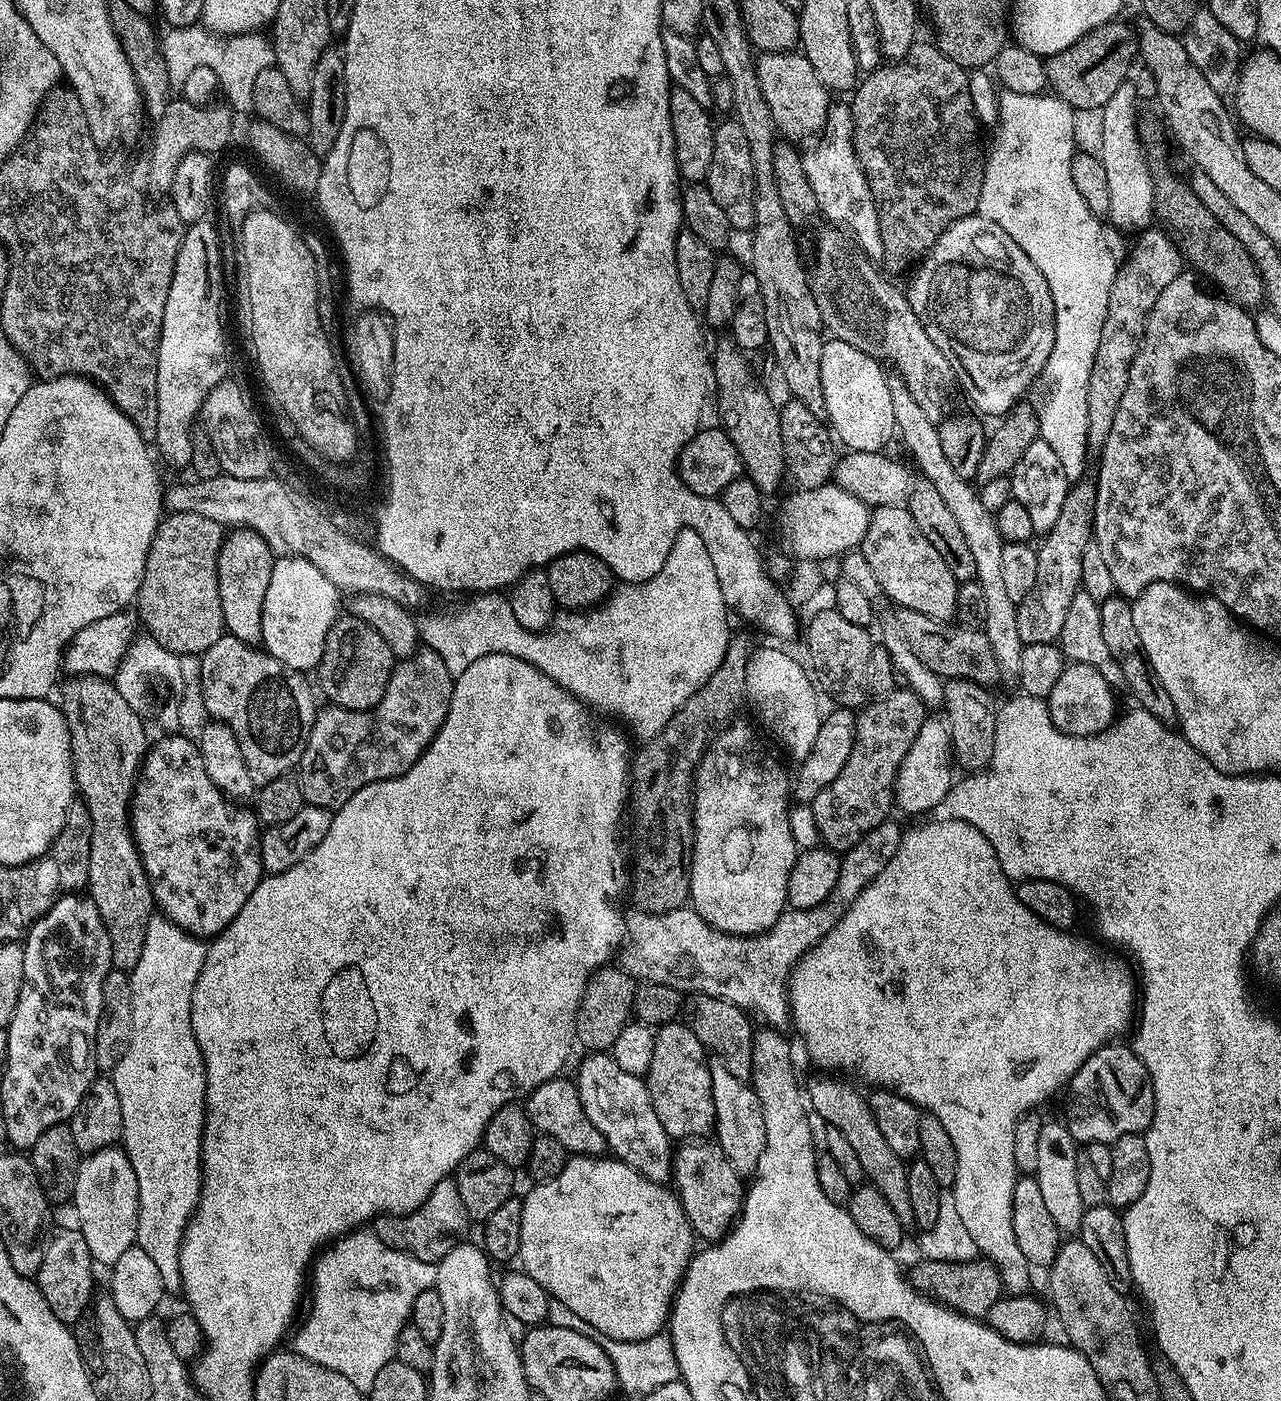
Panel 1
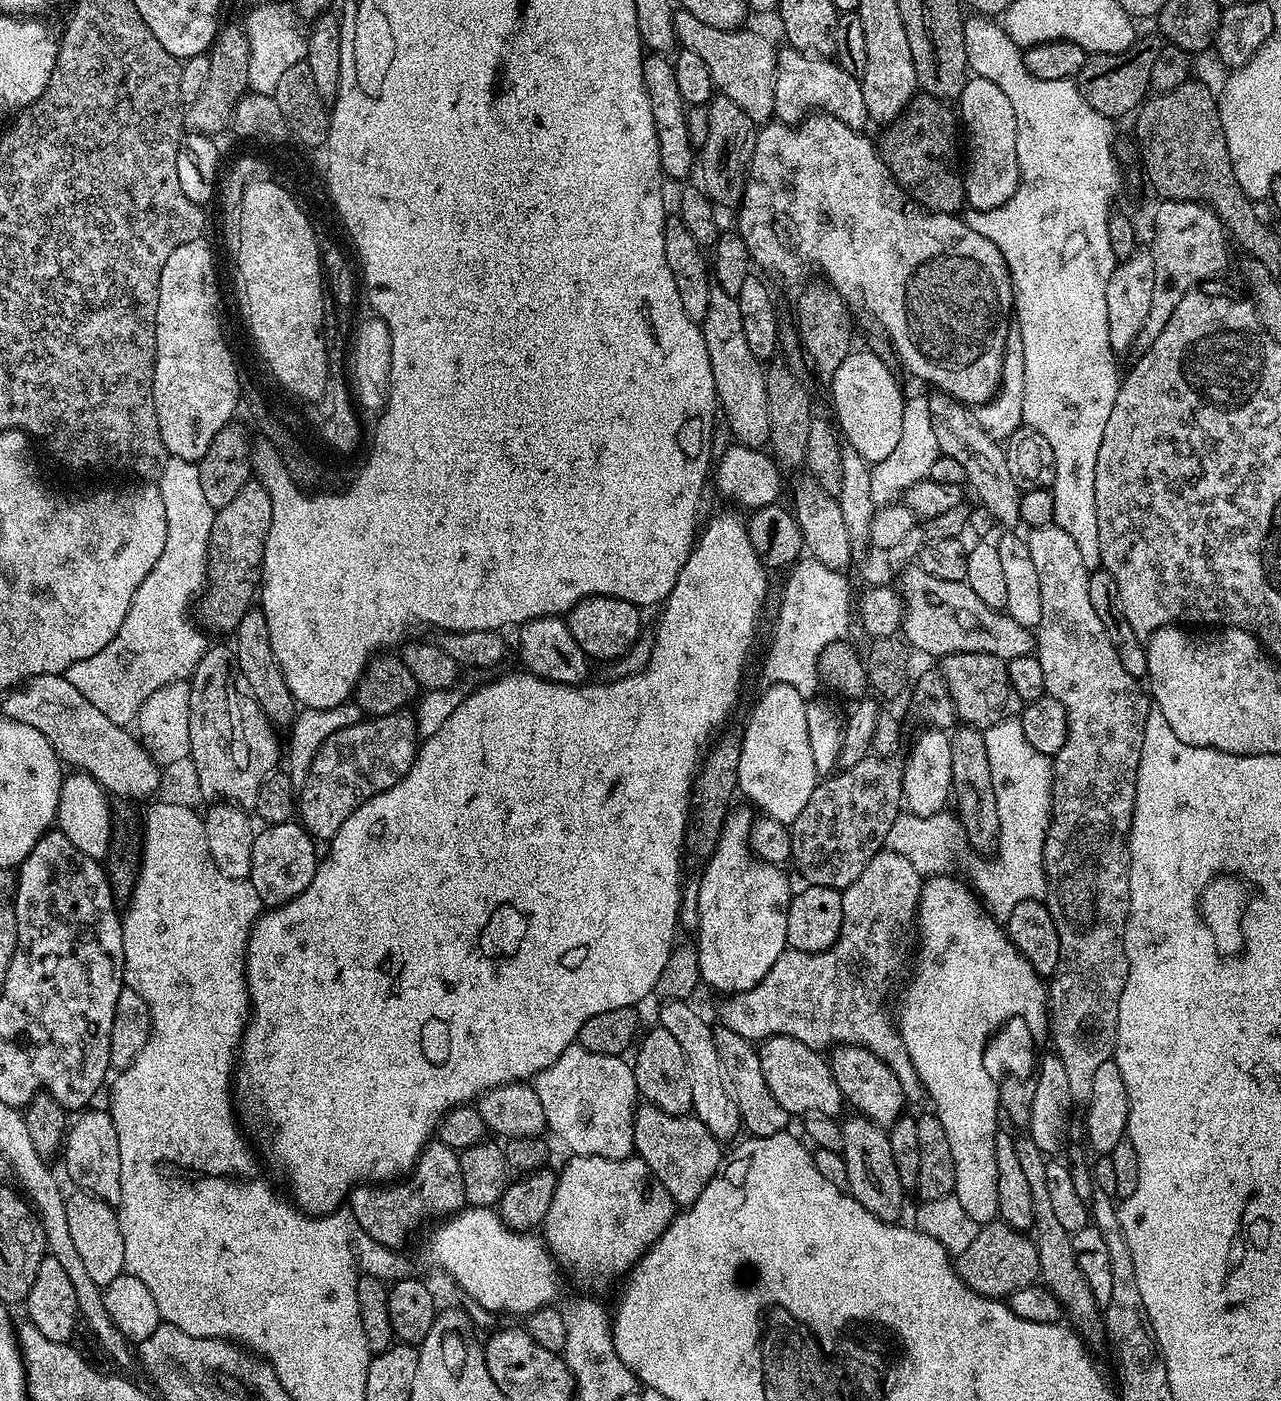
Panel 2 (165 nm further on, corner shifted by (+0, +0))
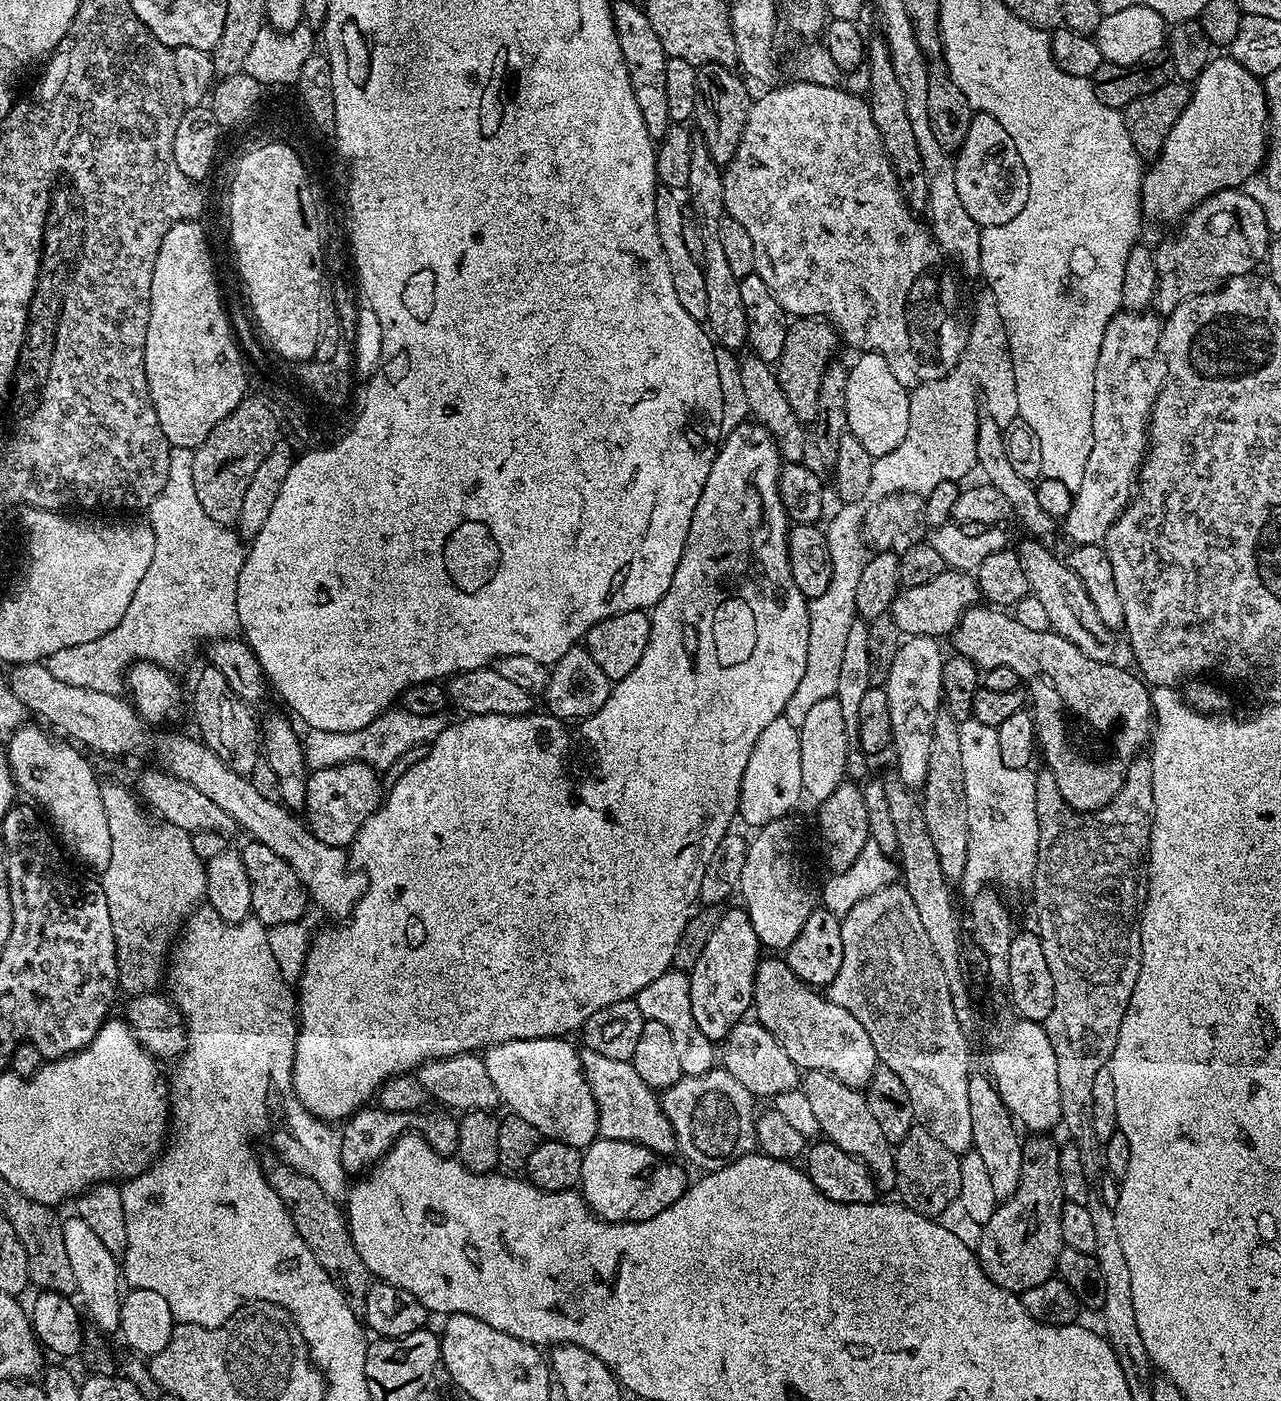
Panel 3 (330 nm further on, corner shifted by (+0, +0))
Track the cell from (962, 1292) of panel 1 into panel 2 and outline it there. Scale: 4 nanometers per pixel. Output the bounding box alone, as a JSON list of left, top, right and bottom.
[954,1218,1041,1298]

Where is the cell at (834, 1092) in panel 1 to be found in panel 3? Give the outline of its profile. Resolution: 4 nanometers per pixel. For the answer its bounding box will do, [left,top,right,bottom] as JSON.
[722,1018,802,1098]

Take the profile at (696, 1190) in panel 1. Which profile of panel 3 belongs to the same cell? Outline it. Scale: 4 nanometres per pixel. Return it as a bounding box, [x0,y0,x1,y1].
[580,1050,677,1156]

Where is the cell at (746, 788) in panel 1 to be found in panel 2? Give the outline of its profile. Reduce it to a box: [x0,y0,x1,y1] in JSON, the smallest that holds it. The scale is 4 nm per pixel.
[695,807,794,994]

